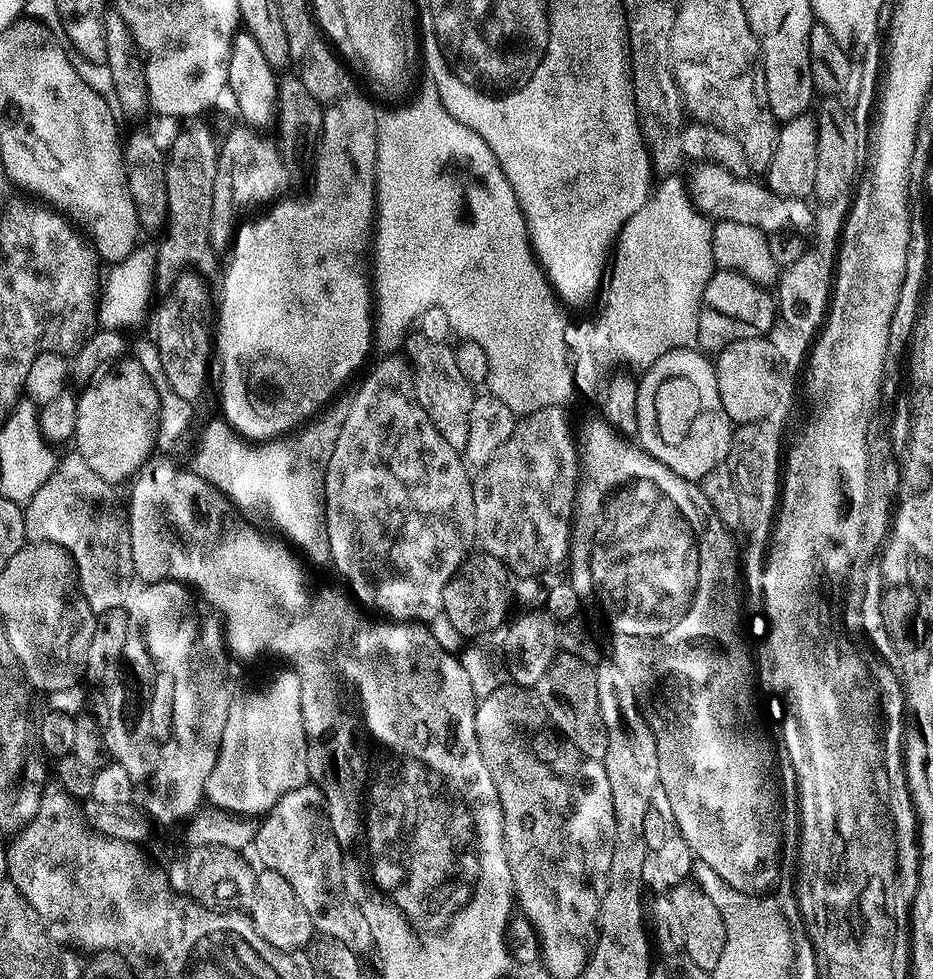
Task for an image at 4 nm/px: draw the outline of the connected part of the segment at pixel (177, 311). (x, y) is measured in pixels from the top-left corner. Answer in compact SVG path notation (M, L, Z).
M184 270L179 276L176 277L175 280L172 281L170 287L167 289L167 292L168 297L161 302L160 309L158 309L156 312L156 344L154 344L154 350L162 358L162 370L166 370L166 382L170 382L170 386L180 398L186 402L192 402L192 400L199 396L208 376L208 359L210 359L211 356L213 359L214 356L214 340L210 335L210 324L208 328L208 288L206 285L204 285L204 280L202 277L195 276L195 274L192 273L192 270Z

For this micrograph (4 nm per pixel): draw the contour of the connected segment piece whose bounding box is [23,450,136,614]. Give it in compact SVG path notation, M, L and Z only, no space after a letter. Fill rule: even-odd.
M69 451L69 456L59 457L58 463L52 469L49 477L42 482L42 486L38 486L38 490L30 497L28 503L23 505L24 509L24 531L33 541L47 542L56 544L59 548L63 548L72 558L73 564L76 565L76 579L80 586L80 593L86 598L86 602L90 606L90 610L94 613L105 612L106 610L114 610L127 605L134 591L134 577L136 576L136 567L134 566L134 558L132 557L132 547L130 546L130 526L128 525L128 514L125 505L120 504L120 500L116 497L117 489L113 485L107 484L102 478L98 478L98 474L94 474L94 470L90 470L90 466L86 466L86 458L82 458L79 452Z

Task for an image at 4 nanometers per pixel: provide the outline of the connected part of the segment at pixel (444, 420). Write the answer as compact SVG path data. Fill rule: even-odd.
M412 330L403 337L403 355L412 368L412 377L416 387L416 397L426 410L434 430L454 446L454 450L463 453L466 438L470 434L470 406L474 399L474 386L462 378L458 365L454 363L453 345L451 343L433 342L431 338L422 338L422 334Z

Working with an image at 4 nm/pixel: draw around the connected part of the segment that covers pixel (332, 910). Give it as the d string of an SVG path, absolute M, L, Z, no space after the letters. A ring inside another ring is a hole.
M309 782L300 788L290 790L273 808L269 808L260 820L260 829L256 831L251 847L256 848L256 856L264 863L261 865L267 871L282 874L282 878L290 882L294 894L298 894L298 902L302 902L306 914L310 914L312 927L319 935L338 938L338 942L346 942L346 946L350 946L357 954L362 954L366 948L373 947L370 926L366 922L366 917L362 915L362 910L356 905L356 901L350 898L346 890L342 850L338 846L338 838L328 821L324 795L315 784Z

